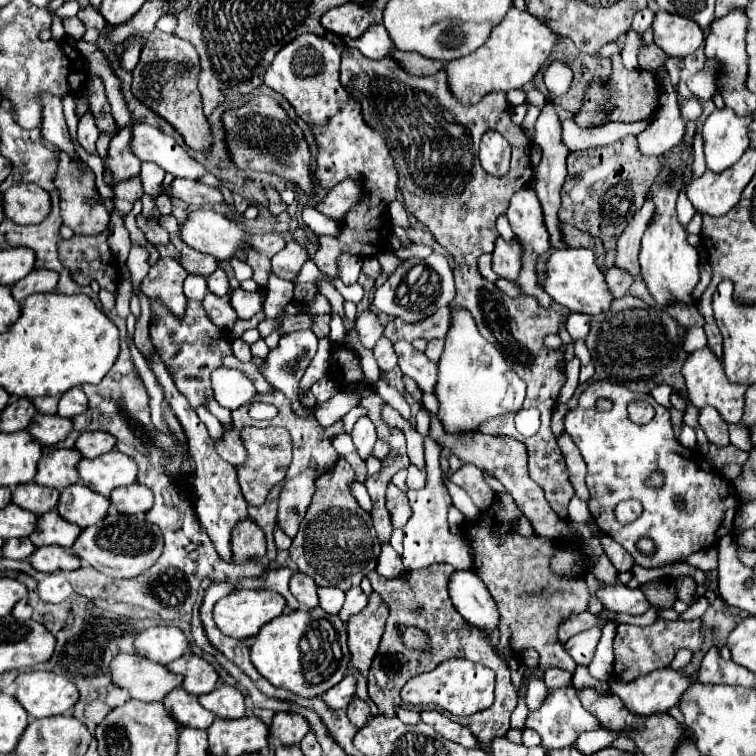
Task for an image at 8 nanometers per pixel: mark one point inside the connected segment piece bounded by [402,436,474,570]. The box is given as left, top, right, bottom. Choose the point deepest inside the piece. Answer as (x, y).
(427, 539)

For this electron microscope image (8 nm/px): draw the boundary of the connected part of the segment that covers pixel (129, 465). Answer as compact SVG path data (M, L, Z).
M116 448L98 458L84 458L78 462L80 482L102 496L110 496L118 486L136 482L136 472L136 462L130 456L116 452Z

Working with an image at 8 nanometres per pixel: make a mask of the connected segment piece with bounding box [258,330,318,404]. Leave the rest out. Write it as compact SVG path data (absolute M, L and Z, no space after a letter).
M298 330L280 336L276 348L264 358L258 368L264 380L280 390L292 404L298 402L298 384L304 376L304 370L312 362L318 350L318 338L312 330Z

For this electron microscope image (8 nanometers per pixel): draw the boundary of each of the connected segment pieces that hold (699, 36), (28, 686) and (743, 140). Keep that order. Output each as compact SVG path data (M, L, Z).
M664 10L656 12L652 22L654 44L660 46L670 56L688 56L692 54L702 42L704 32L692 20L684 20L682 16L668 14Z
M22 672L16 678L16 700L32 718L70 714L78 700L76 686L54 672Z
M730 108L712 112L702 130L704 138L704 158L706 168L710 172L724 172L732 164L736 164L742 154L748 150L748 124L750 118L738 118Z

